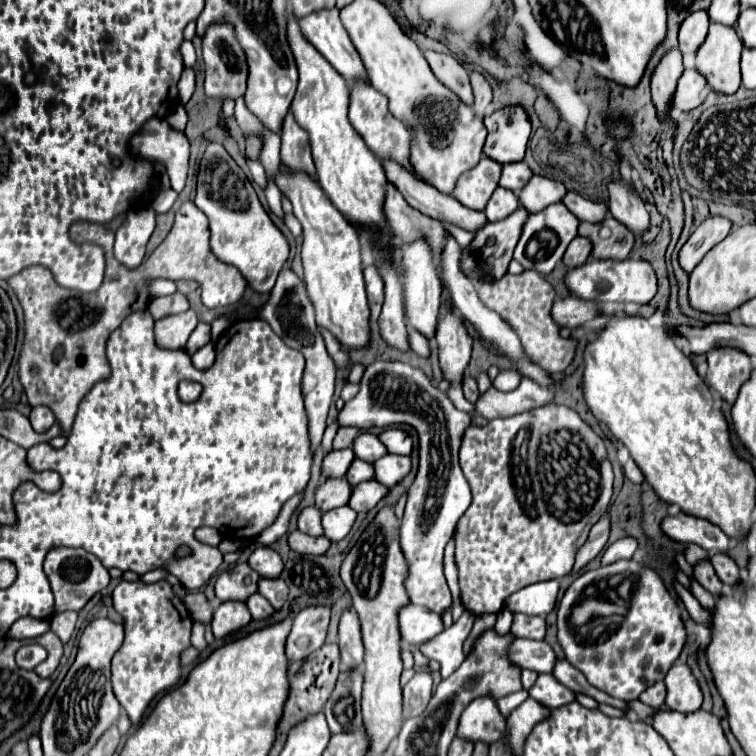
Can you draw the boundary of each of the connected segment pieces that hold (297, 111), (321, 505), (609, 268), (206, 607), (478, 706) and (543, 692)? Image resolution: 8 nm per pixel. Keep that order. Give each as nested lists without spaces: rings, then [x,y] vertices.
[[[288,13],[286,33],[300,75],[298,91],[290,109],[296,123],[300,123],[310,137],[320,187],[350,223],[362,227],[382,225],[388,229],[382,213],[386,173],[378,157],[366,147],[360,133],[356,133],[348,121],[348,83],[336,73],[336,69],[332,69],[332,65],[328,65],[328,61],[324,61],[324,57],[320,57],[320,53],[316,53],[316,49],[312,49],[312,45],[308,45],[308,41],[304,41],[298,19],[292,13]]]
[[[326,479],[316,491],[316,507],[326,513],[330,509],[348,505],[348,497],[352,495],[350,491],[352,487],[346,479]]]
[[[590,259],[582,267],[576,267],[576,269],[568,271],[566,285],[580,299],[600,301],[600,303],[618,301],[618,303],[648,305],[652,301],[652,297],[656,295],[656,275],[654,275],[654,269],[650,267],[648,261],[642,261],[642,259],[624,259],[624,261]]]
[[[188,593],[188,611],[192,619],[202,625],[210,625],[214,615],[214,609],[204,593]]]
[[[480,697],[464,709],[460,723],[458,723],[458,731],[456,731],[456,737],[464,737],[464,741],[472,741],[472,743],[482,741],[482,743],[488,743],[488,745],[502,739],[504,735],[506,735],[506,719],[500,715],[496,703],[488,697]]]
[[[548,673],[538,675],[536,683],[528,689],[528,693],[530,693],[532,699],[536,699],[538,703],[542,703],[542,705],[548,707],[548,709],[556,709],[556,707],[562,707],[564,703],[574,701],[574,693],[572,693],[568,687],[560,685],[560,683],[558,683],[552,675],[548,675]]]

